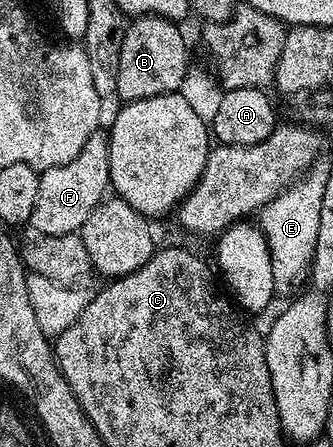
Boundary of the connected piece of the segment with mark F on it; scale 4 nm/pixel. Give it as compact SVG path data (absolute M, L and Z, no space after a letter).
M97 130L81 146L81 154L73 158L73 162L65 162L56 168L41 173L37 190L37 206L33 206L30 227L36 228L39 236L60 236L70 232L78 233L82 229L85 218L93 214L93 210L108 195L111 188L111 171L109 170L108 137Z

